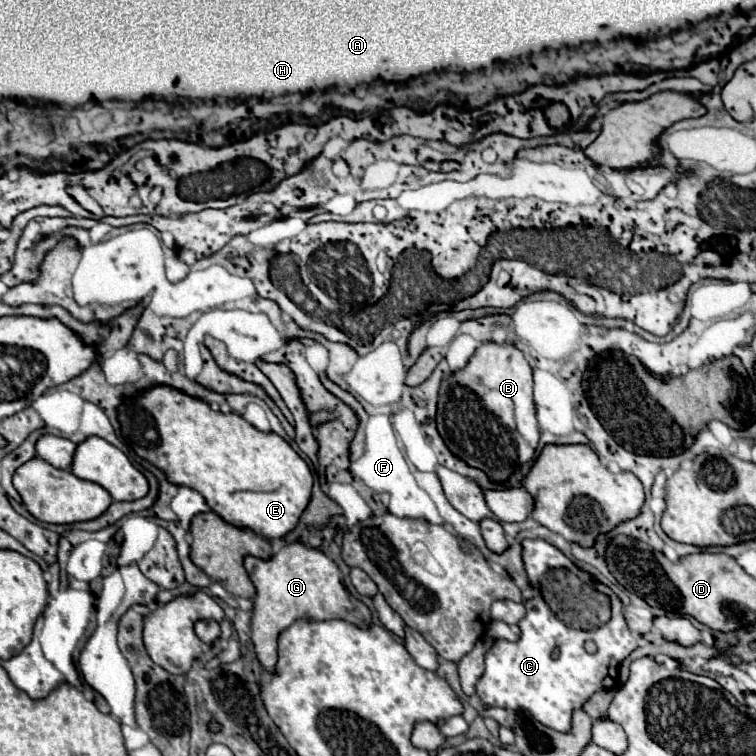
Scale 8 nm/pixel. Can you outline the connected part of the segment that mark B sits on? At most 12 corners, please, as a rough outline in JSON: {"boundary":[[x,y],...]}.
{"boundary":[[482,342],[442,380],[446,446],[494,482],[534,458],[532,368]]}

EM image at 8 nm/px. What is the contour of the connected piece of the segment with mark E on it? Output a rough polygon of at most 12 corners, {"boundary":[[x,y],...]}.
{"boundary":[[122,396],[124,442],[226,522],[288,534],[314,478],[202,398]]}

